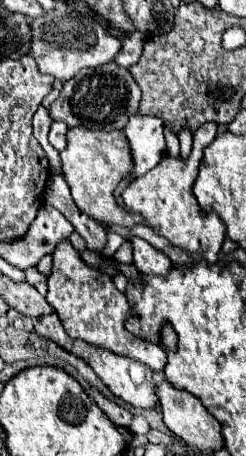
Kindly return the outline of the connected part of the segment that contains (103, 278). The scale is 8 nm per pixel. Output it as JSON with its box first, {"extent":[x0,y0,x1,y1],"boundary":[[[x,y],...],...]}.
{"extent":[46,241,166,375],"boundary":[[[62,241],[54,251],[52,271],[48,275],[48,293],[46,301],[56,309],[62,327],[68,331],[72,339],[82,339],[90,345],[114,351],[116,355],[124,355],[136,359],[152,369],[154,375],[162,375],[166,367],[166,351],[152,341],[136,337],[126,329],[126,321],[132,313],[126,293],[118,291],[112,277],[100,269],[94,269],[84,263],[78,251],[70,245],[70,241]]]}

